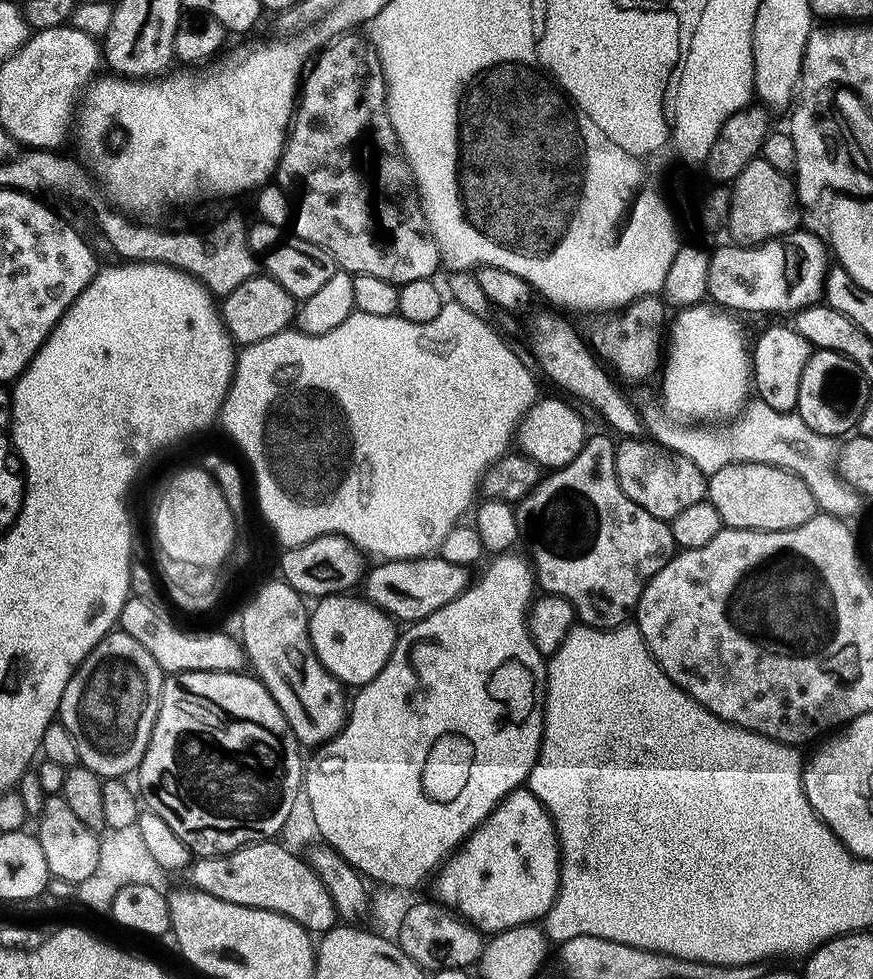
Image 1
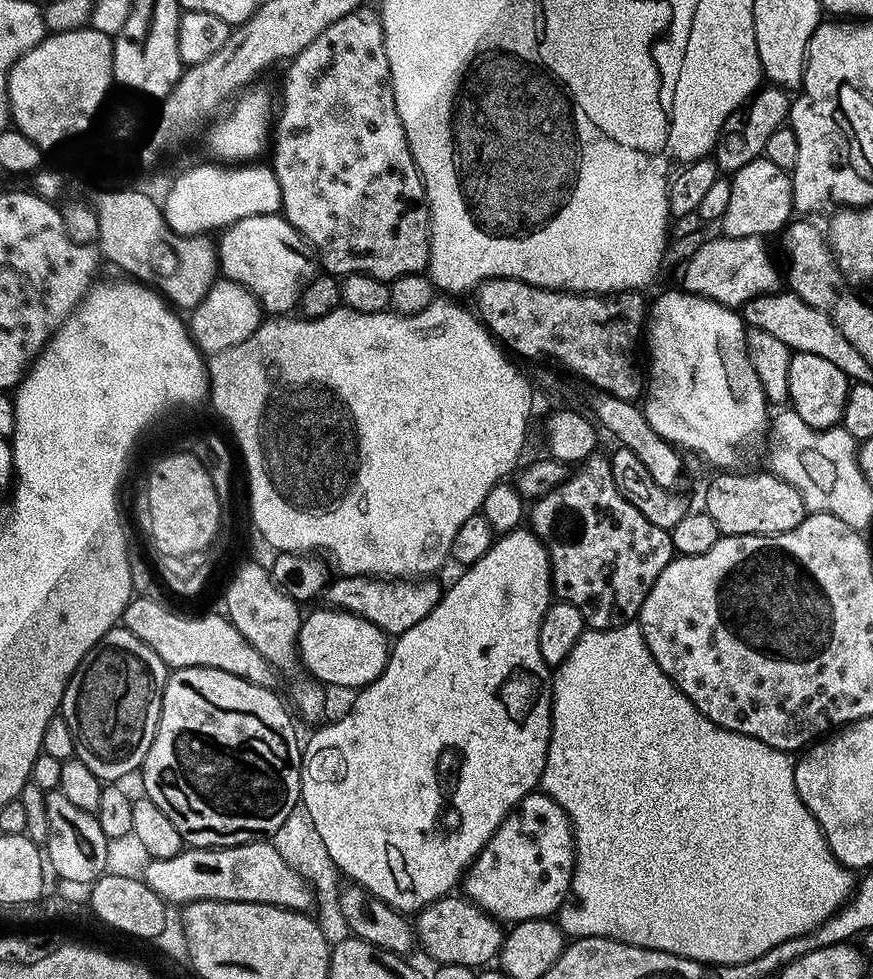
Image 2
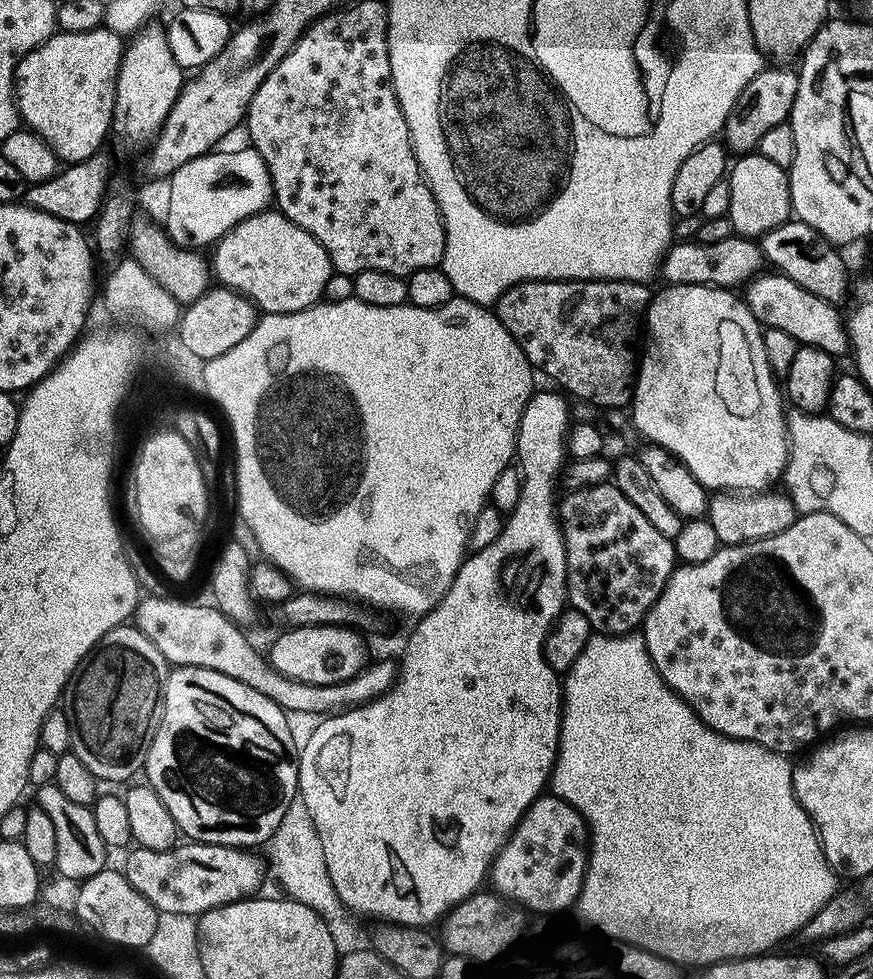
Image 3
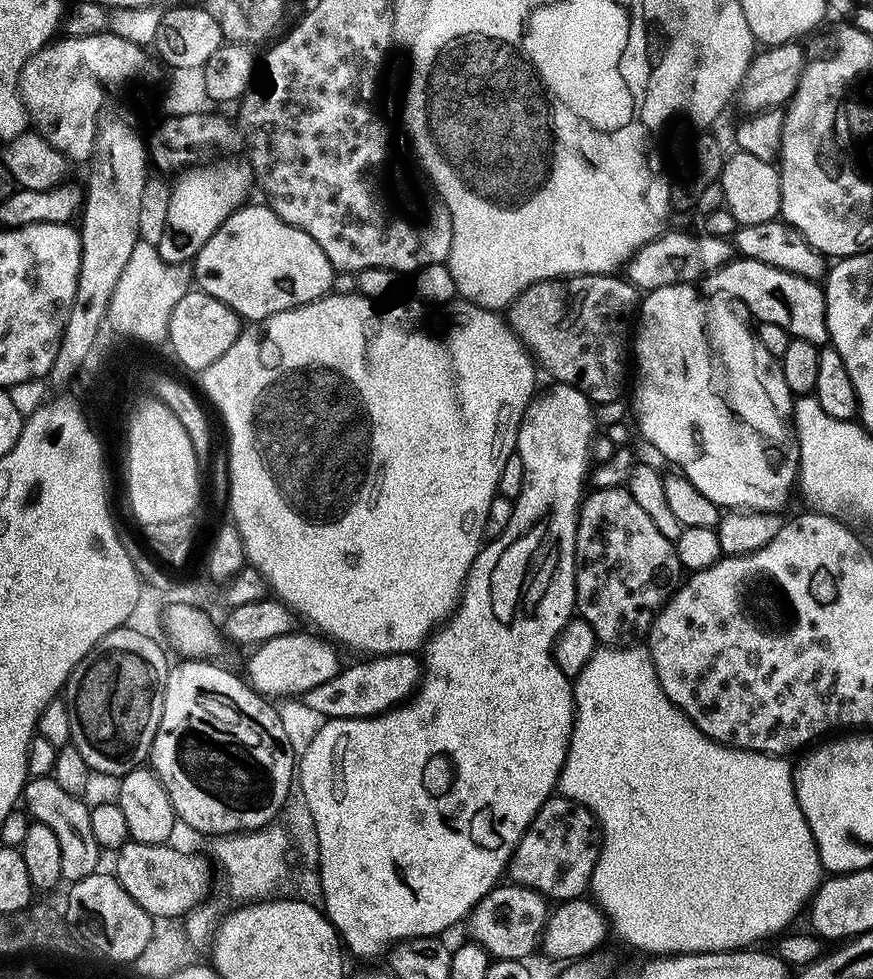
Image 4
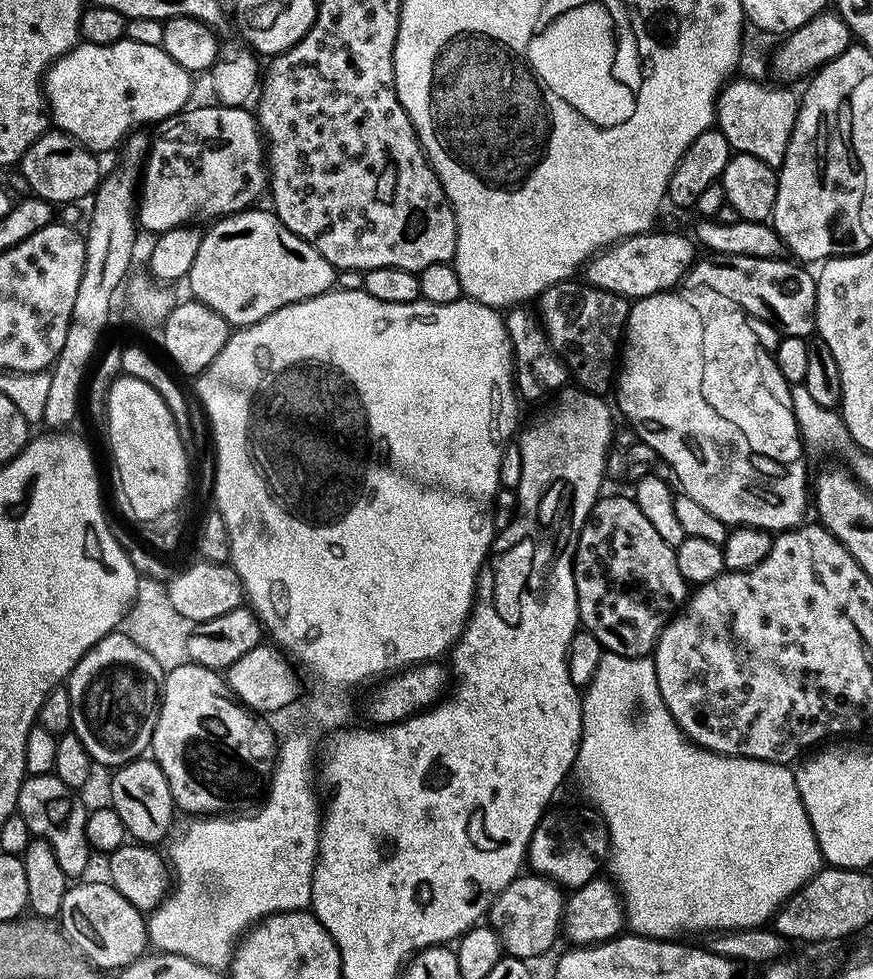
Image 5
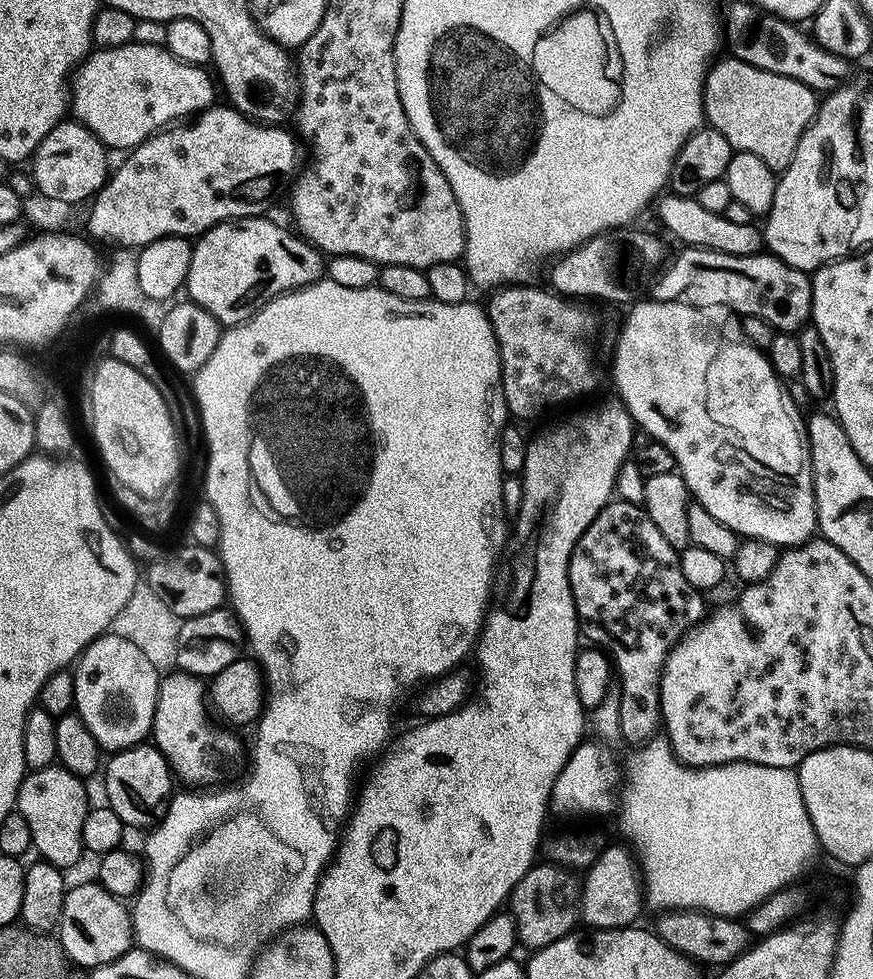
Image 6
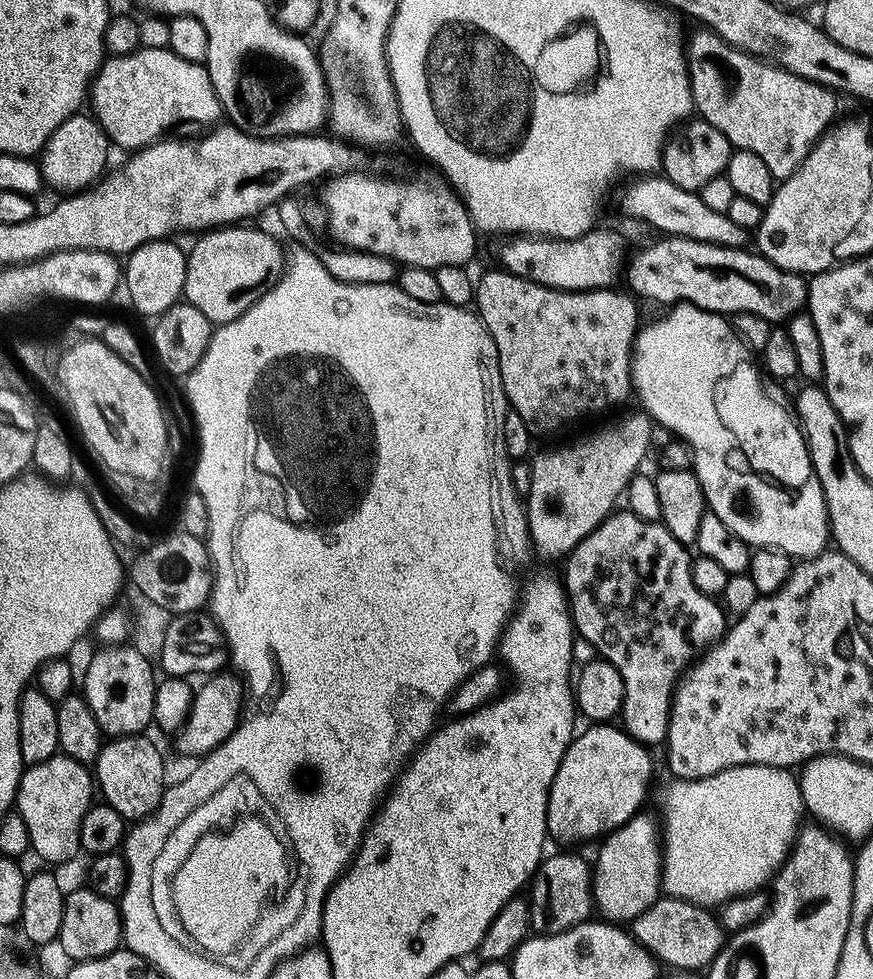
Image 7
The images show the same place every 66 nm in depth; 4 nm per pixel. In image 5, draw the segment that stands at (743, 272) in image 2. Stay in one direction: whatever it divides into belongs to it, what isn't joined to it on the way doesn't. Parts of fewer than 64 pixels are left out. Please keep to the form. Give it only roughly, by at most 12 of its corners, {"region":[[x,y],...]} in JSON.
{"region":[[649,230],[588,261],[589,285],[632,302],[673,291],[698,248]]}

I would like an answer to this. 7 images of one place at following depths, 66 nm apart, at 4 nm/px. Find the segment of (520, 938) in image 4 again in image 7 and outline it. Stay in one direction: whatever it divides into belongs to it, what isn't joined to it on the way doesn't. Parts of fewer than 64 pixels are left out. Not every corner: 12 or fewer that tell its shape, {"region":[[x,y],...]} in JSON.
{"region":[[572,852],[543,861],[530,924],[564,932],[593,915],[592,868]]}

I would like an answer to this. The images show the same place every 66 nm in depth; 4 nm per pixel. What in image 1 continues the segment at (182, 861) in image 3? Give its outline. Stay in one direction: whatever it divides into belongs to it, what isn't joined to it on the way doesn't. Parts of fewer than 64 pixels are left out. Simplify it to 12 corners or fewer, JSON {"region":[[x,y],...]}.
{"region":[[275,839],[193,859],[187,883],[277,911],[337,927],[311,863]]}

